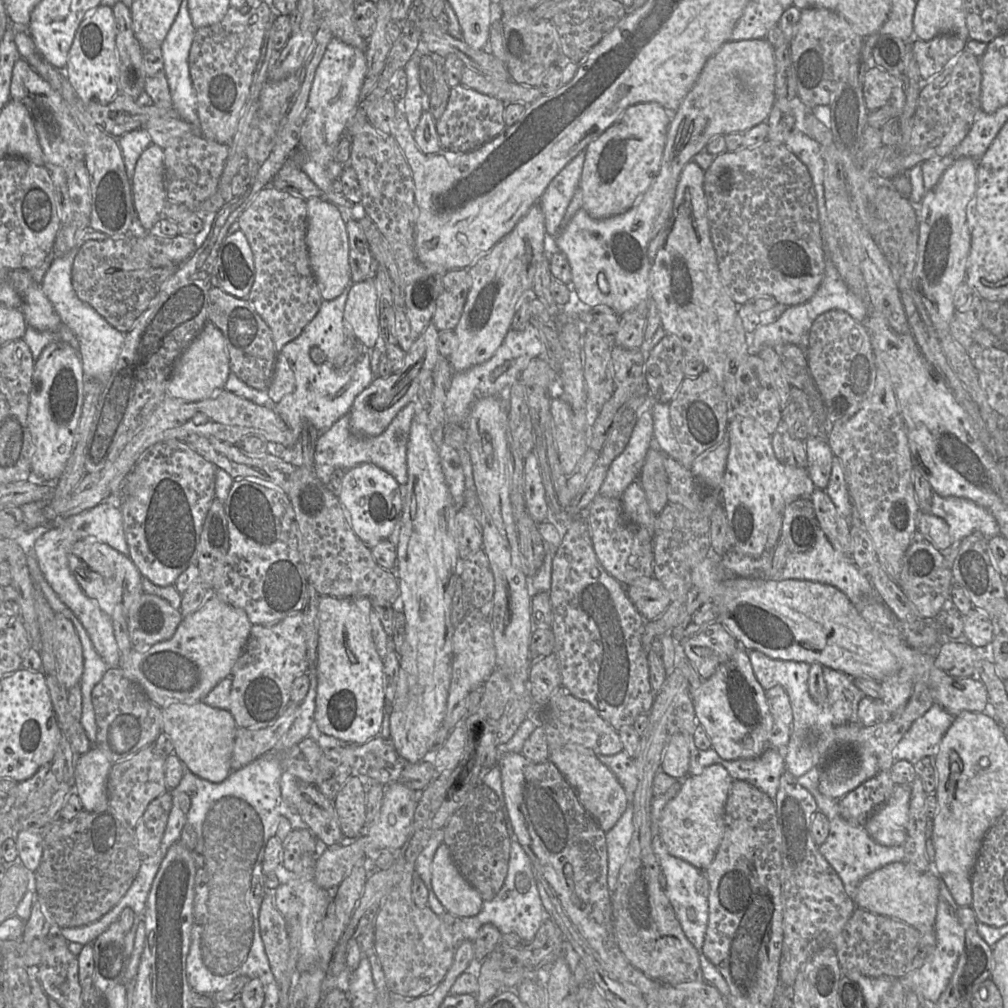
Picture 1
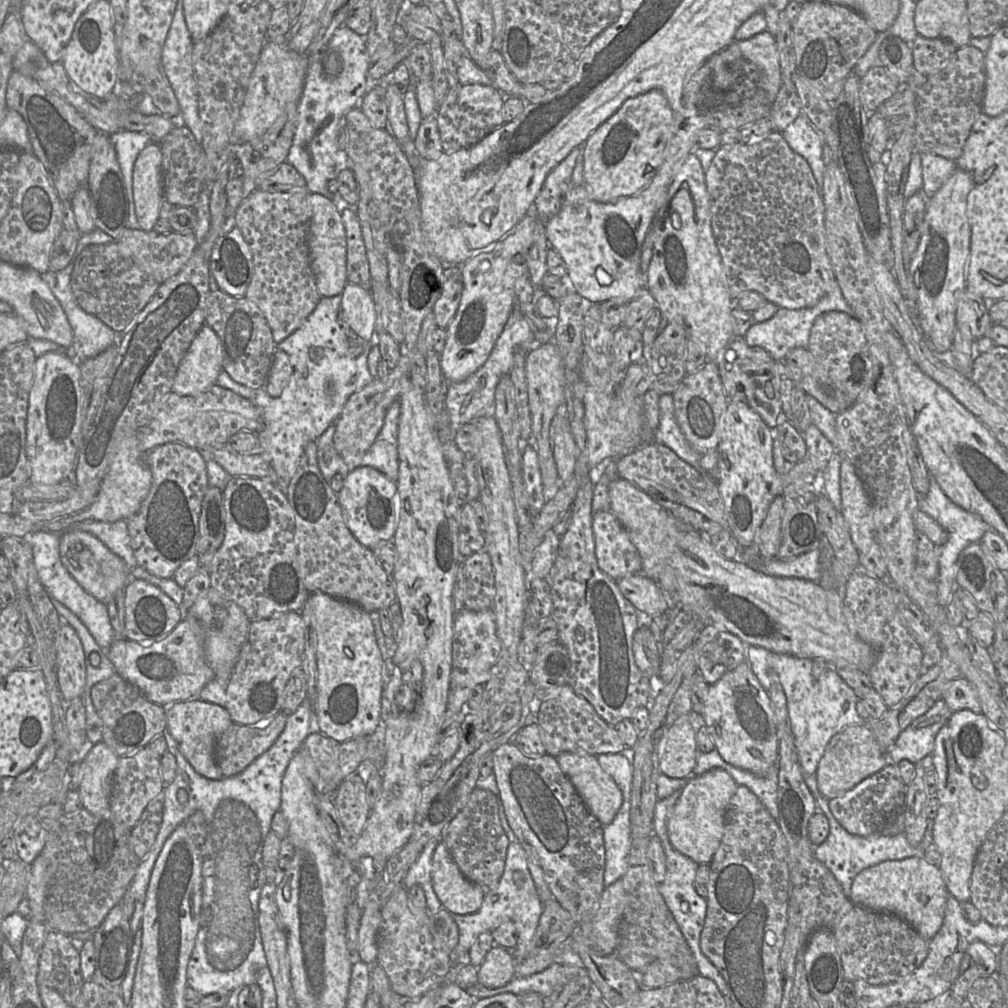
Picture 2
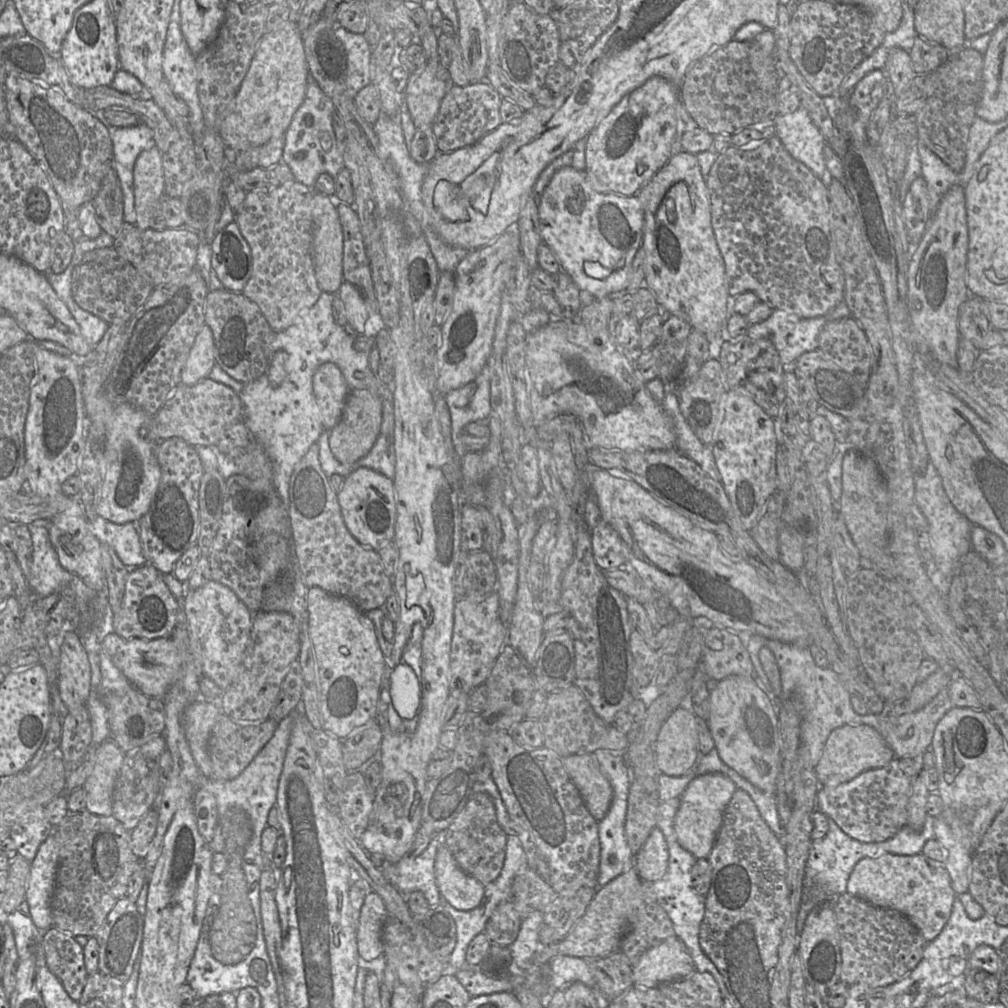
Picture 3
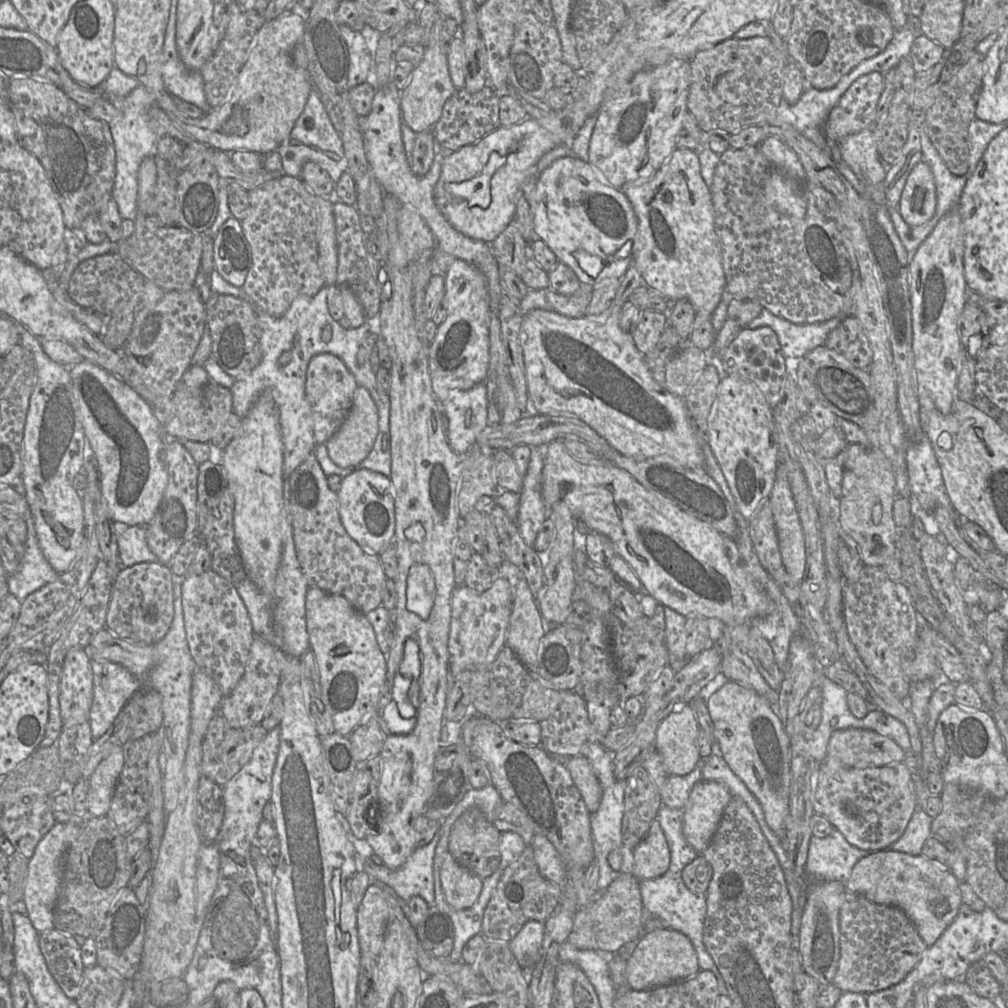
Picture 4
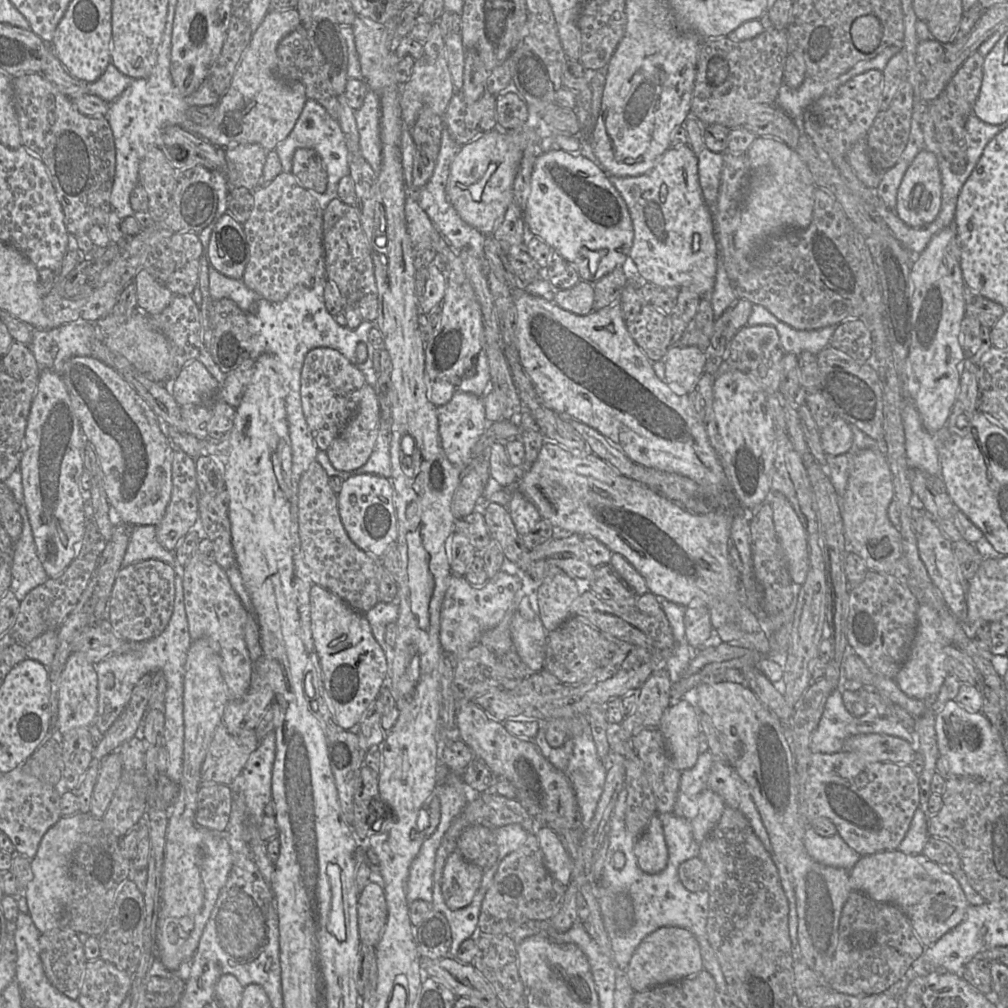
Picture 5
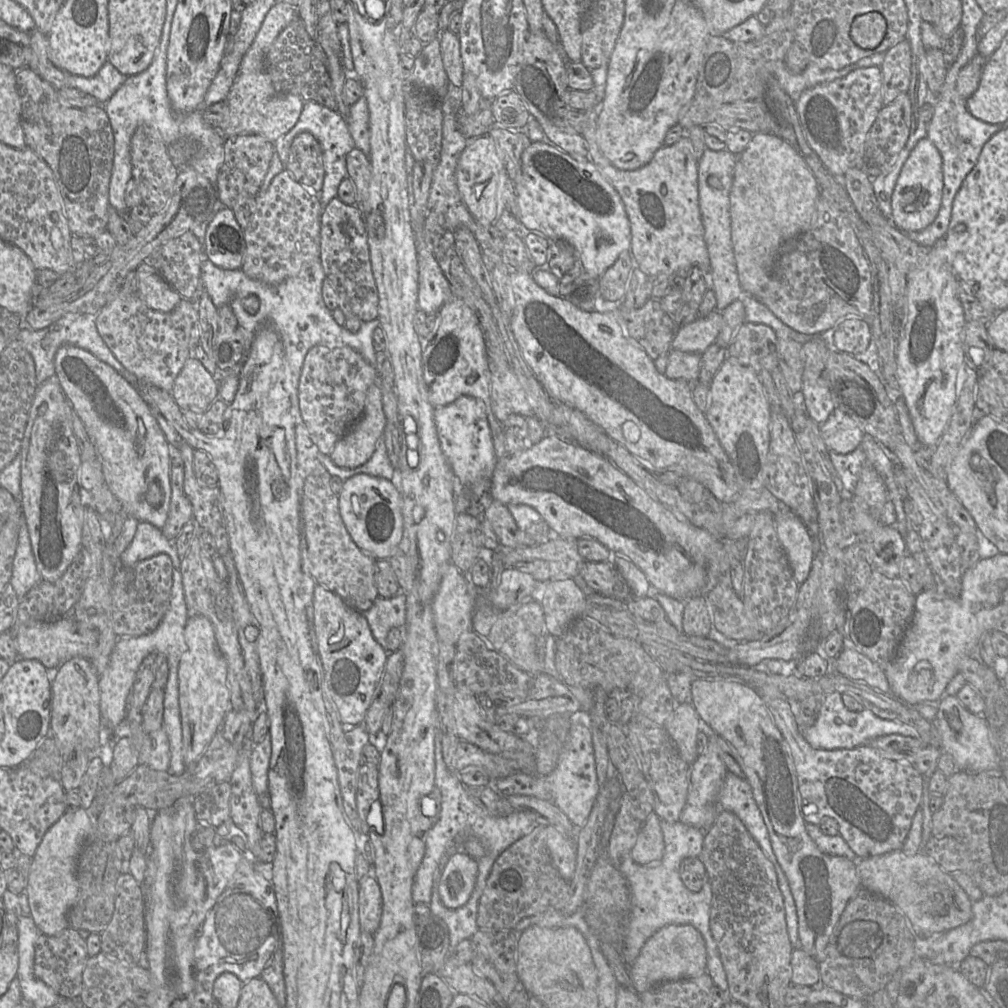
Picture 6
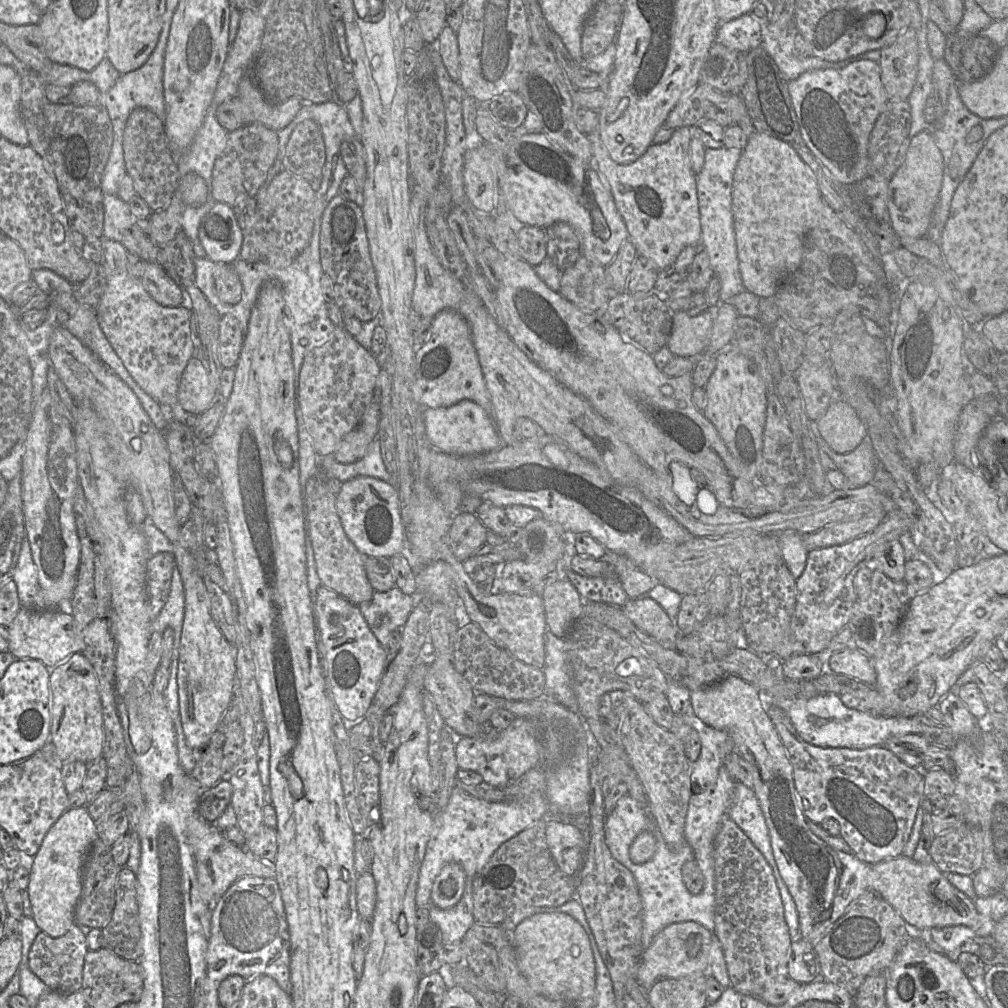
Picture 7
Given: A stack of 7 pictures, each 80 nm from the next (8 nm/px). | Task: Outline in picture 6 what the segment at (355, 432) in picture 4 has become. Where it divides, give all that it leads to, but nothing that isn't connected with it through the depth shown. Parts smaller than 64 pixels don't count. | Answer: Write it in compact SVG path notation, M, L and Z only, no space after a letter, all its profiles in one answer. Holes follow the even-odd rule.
M372 384L366 395L361 417L337 441L329 454L339 467L353 469L365 464L375 450L376 441L382 436L384 414L381 389Z

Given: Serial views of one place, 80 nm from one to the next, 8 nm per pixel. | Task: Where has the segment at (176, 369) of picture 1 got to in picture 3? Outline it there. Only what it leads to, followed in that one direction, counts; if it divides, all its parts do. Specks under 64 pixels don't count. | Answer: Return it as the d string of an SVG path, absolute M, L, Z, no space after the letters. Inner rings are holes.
M204 324L197 335L181 372L181 384L192 386L208 378L215 361L215 343L211 328Z

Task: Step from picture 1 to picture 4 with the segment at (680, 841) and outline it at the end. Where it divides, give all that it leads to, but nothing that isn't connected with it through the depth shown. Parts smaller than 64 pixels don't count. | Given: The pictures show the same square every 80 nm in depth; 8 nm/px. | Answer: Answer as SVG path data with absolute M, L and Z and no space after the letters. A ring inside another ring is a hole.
M698 782L684 808L683 834L701 855L709 846L732 795L719 782Z

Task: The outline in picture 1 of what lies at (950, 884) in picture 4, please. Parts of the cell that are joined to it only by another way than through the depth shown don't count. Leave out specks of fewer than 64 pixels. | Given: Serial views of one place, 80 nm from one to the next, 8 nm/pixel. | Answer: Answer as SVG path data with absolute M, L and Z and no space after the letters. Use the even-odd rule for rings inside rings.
M903 862L888 864L866 876L860 883L856 907L900 920L921 932L935 932L940 878L930 870L921 873Z

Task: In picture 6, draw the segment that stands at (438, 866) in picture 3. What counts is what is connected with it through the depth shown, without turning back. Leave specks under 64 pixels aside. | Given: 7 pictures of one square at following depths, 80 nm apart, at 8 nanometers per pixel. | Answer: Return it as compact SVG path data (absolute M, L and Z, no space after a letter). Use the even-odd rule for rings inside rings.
M456 853L446 863L439 882L439 896L449 909L463 906L476 884L477 860L465 853Z

